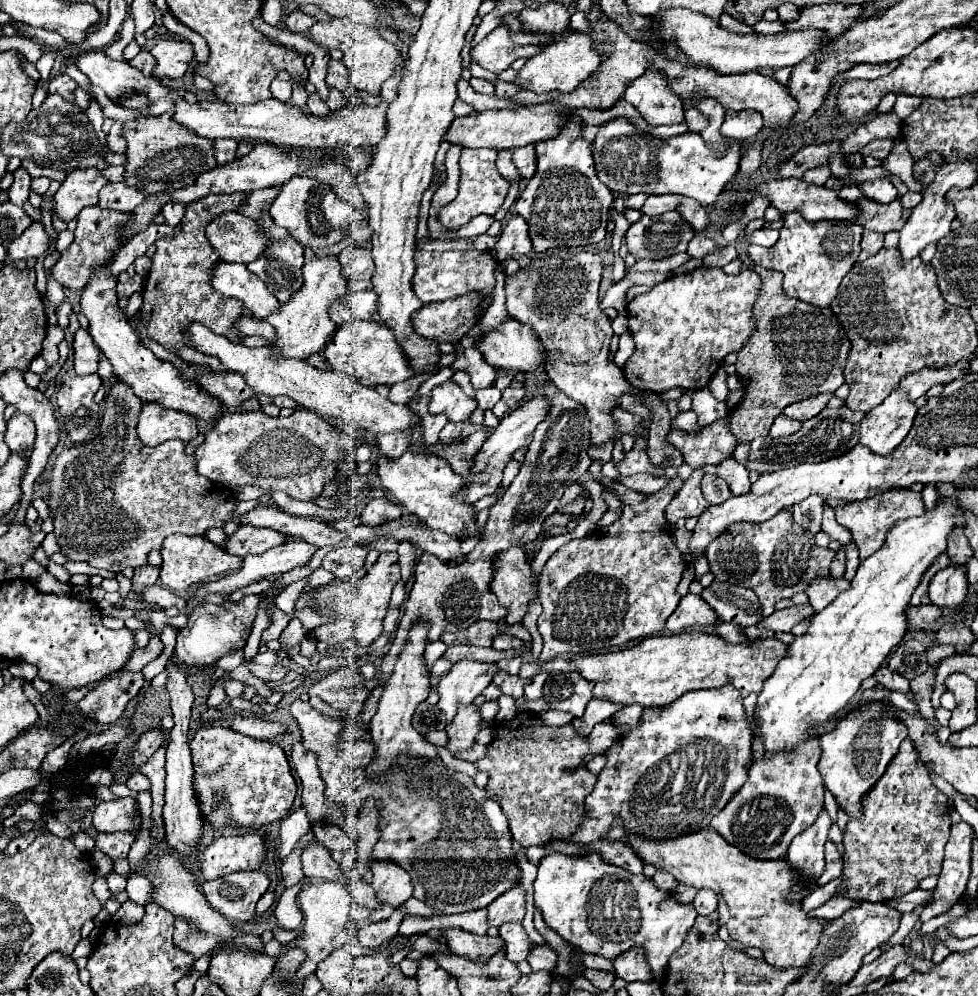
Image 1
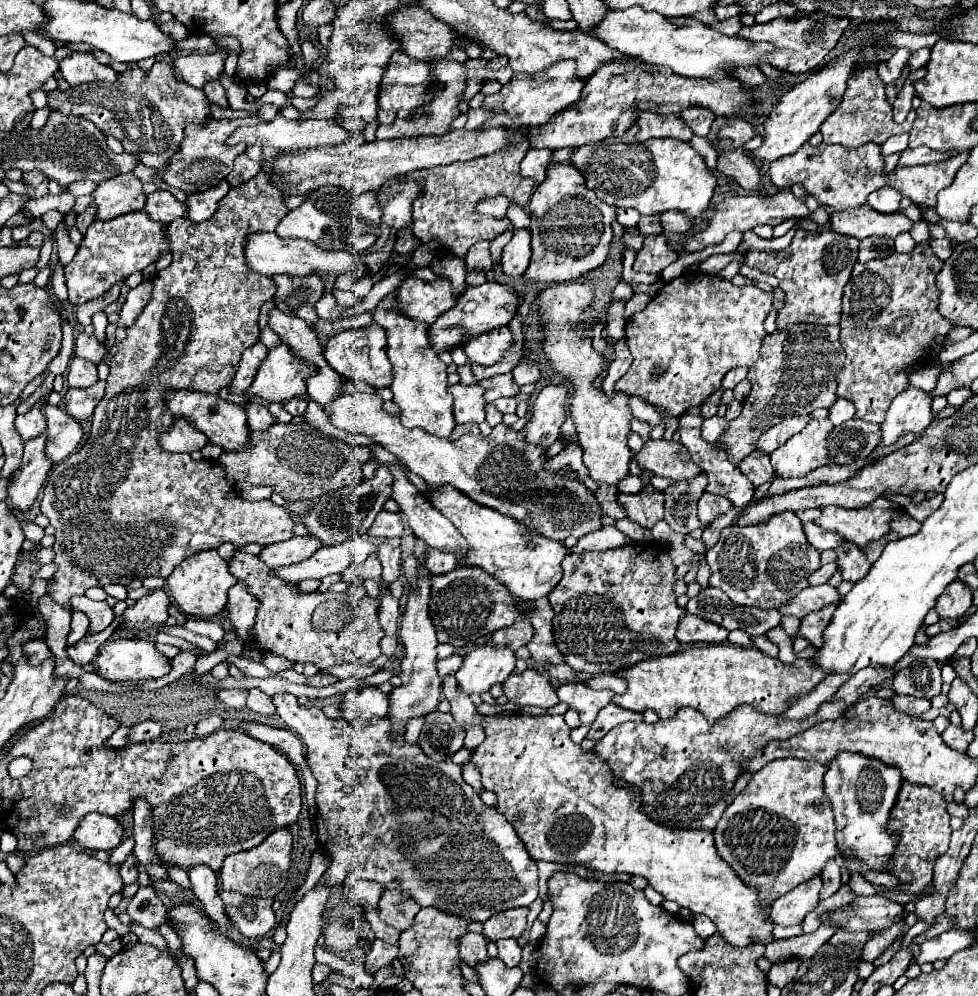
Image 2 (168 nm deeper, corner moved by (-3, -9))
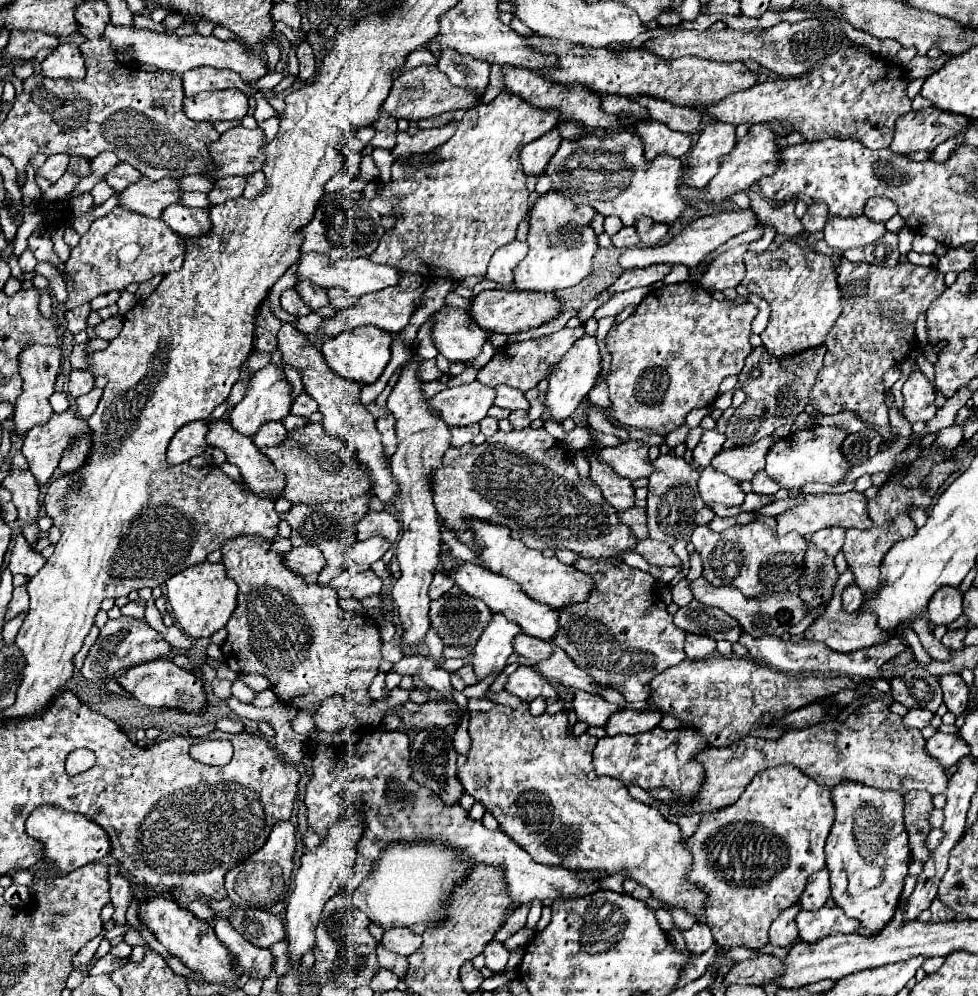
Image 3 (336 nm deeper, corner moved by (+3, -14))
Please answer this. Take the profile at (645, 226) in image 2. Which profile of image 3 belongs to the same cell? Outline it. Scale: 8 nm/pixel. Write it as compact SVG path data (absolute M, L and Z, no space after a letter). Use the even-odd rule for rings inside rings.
M623 227L617 235L611 237L615 247L633 247L639 245L639 235L635 231L635 227Z

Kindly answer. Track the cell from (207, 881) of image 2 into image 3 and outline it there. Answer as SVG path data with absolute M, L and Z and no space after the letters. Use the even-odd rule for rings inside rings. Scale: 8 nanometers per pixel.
M215 917L211 921L211 927L215 929L219 941L235 955L237 965L255 979L267 979L273 971L273 955L269 949L261 949L245 941L237 931L231 929L229 921L223 917Z

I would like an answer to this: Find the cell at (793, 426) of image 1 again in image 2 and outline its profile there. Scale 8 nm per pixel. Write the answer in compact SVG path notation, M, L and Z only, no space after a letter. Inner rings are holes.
M811 420L799 434L791 436L781 448L771 454L777 476L803 476L823 464L831 464L827 458L827 432L833 424L825 420Z

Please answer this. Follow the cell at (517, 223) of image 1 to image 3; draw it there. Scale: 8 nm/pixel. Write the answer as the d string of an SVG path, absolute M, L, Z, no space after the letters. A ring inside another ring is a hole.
M511 241L511 243L499 247L489 261L485 277L489 281L503 285L503 287L511 285L513 283L513 269L527 255L527 249L529 249L527 241Z

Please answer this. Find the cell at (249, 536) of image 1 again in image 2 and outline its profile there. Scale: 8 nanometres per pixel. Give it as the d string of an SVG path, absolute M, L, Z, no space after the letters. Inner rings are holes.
M295 536L285 542L263 546L263 550L259 552L259 558L269 568L277 568L277 566L287 566L287 564L309 558L319 546L321 542L313 536Z

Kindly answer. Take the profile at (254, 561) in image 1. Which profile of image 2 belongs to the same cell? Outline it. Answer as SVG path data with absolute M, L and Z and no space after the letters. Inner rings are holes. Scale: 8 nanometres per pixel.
M361 538L357 542L349 540L345 544L321 546L311 558L295 562L293 566L279 566L273 570L273 574L289 584L297 584L307 578L321 580L329 574L341 574L349 564L363 562L375 552L377 548L369 542L363 542Z

